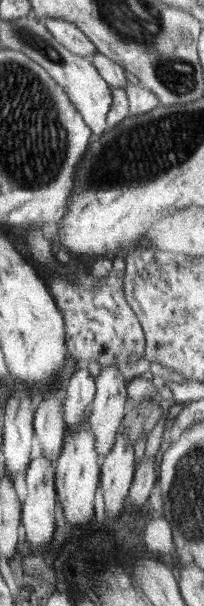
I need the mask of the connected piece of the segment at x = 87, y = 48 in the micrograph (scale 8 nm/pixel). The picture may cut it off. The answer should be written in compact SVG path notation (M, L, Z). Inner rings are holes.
M46 18L49 33L69 51L91 60L98 51L95 44L73 23L64 19Z

